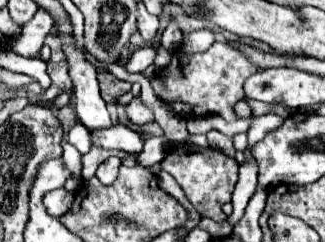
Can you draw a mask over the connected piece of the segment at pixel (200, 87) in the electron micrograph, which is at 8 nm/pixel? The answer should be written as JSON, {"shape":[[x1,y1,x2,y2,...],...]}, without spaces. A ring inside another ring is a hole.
{"shape":[[213,43,203,53,187,55,183,51,173,53,177,59,177,65,171,63,161,69,153,79,151,87,155,91,155,97,163,103,171,105,181,117,189,117,189,107,203,107,207,115,221,115,227,121,235,121,237,115,233,111,235,103,245,97,243,83,247,77,261,71,255,63,251,63,241,51,233,49,229,43]]}

